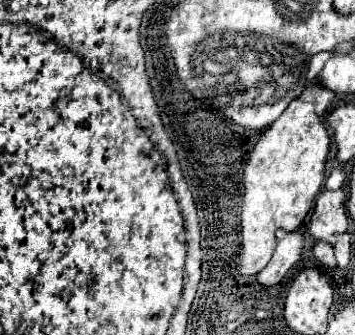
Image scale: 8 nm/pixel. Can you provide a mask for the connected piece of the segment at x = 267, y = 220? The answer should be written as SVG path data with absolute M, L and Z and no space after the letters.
M318 53L310 59L308 87L296 97L286 111L262 133L244 167L244 187L240 189L241 250L240 275L254 277L270 261L276 243L276 231L296 231L302 225L302 203L314 203L324 183L324 167L330 151L330 135L326 131L324 115L334 93L318 87L316 75L322 71L330 53Z

